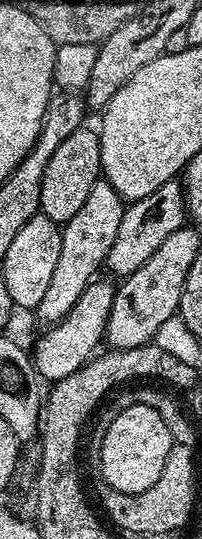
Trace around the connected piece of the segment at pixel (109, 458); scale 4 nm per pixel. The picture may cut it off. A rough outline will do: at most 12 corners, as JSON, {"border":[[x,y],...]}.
{"border":[[147,401],[120,410],[100,442],[103,485],[146,492],[174,445]]}

